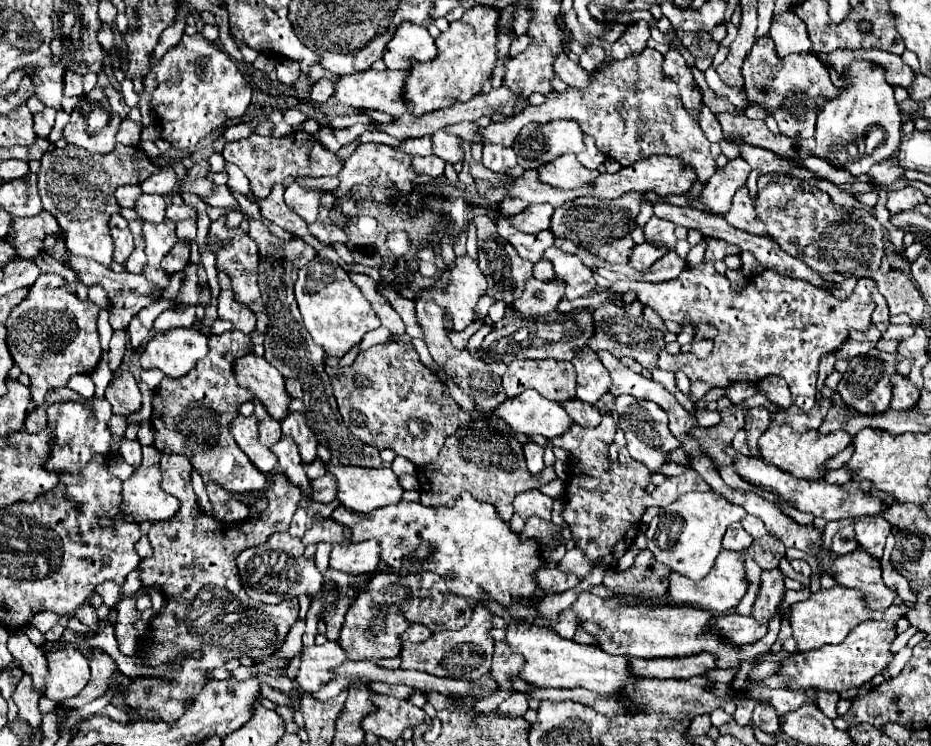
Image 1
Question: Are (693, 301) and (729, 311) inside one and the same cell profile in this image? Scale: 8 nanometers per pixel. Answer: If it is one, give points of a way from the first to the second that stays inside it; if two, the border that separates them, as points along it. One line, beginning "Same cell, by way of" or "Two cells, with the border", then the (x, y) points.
Same cell, by way of (696, 305)

